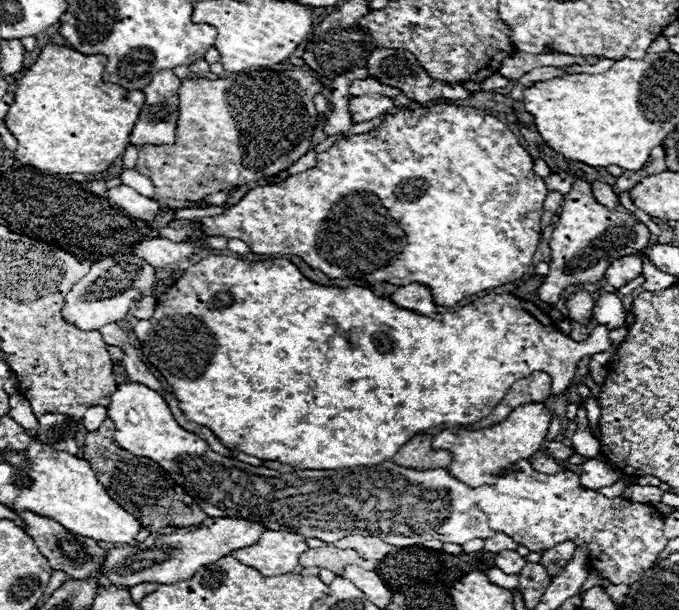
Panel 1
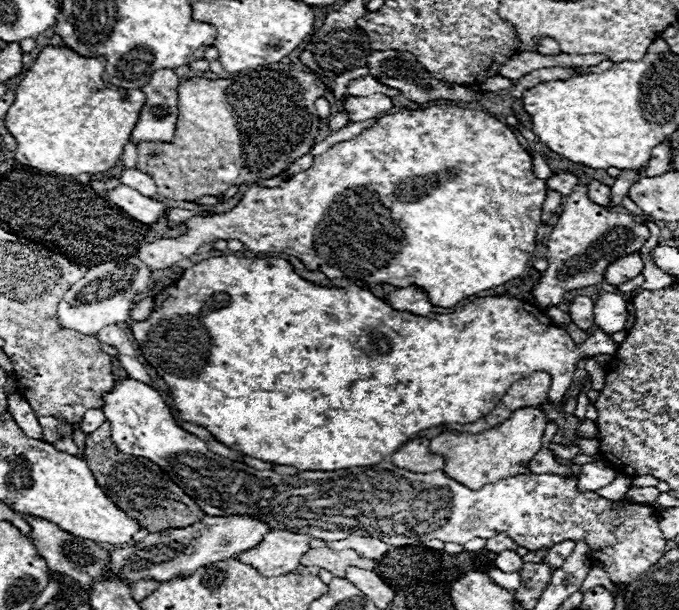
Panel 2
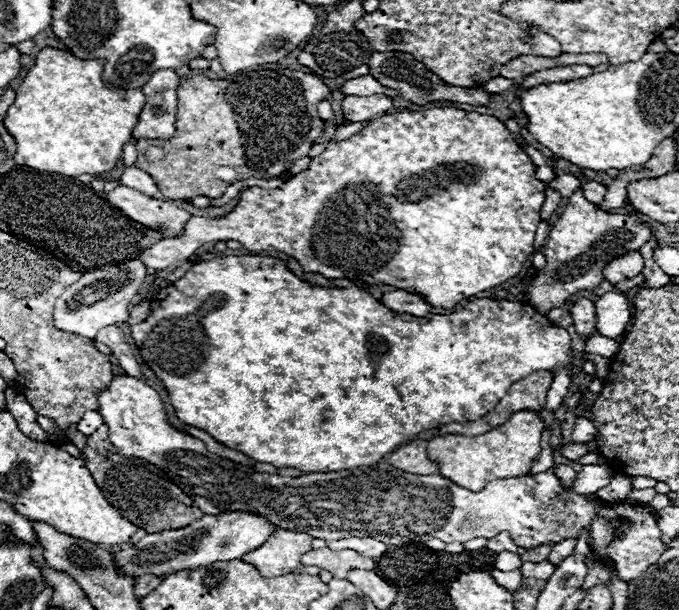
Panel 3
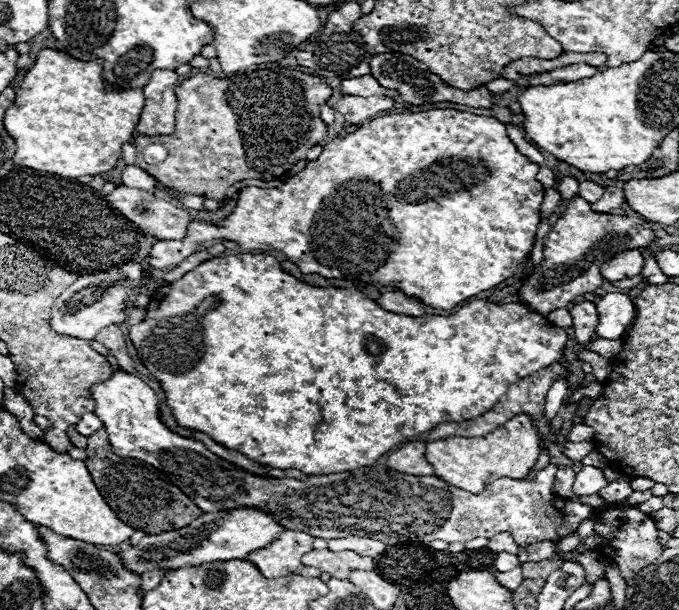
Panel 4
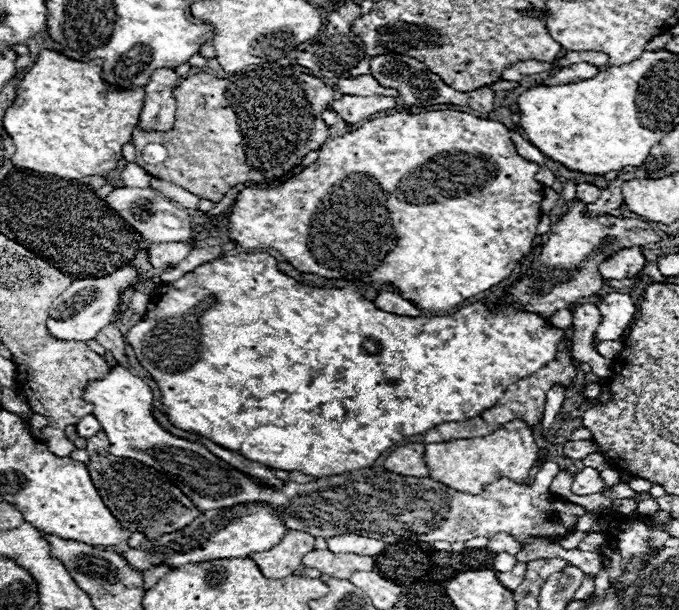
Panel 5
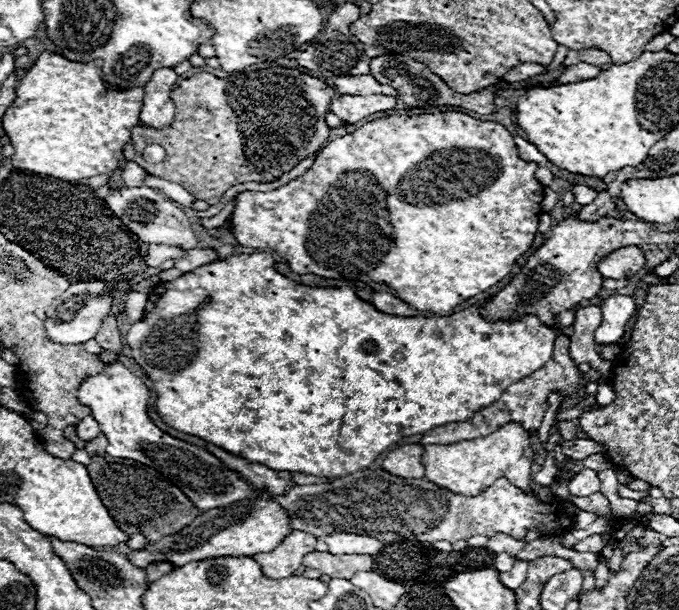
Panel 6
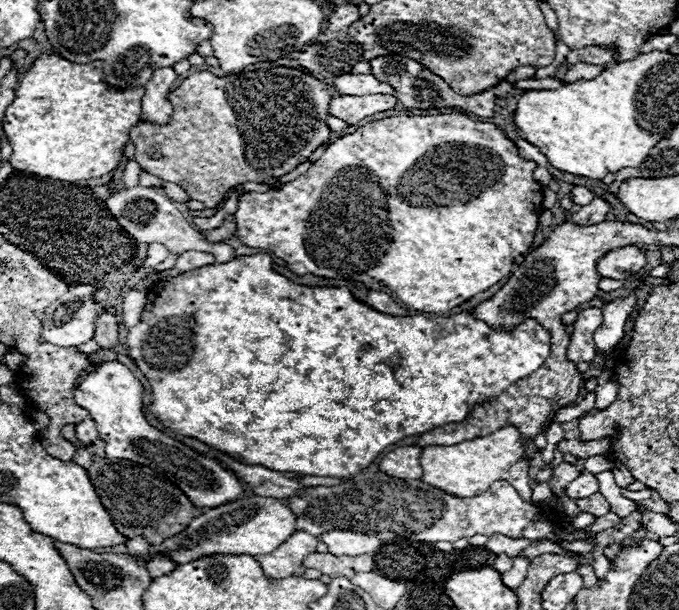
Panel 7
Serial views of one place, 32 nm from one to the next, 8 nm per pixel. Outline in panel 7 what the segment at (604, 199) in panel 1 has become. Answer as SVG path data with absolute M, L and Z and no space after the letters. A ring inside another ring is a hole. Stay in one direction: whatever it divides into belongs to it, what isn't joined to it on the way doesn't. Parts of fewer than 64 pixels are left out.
M574 186L572 192L570 192L570 196L572 196L574 204L580 204L580 206L586 206L586 204L590 204L594 200L594 192L590 192L584 186Z

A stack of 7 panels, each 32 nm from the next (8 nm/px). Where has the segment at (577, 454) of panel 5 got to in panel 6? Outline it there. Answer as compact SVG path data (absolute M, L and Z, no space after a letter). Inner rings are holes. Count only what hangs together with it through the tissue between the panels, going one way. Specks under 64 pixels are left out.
M566 440L560 444L560 448L562 448L562 454L572 460L584 460L590 454L604 452L604 446L594 440Z

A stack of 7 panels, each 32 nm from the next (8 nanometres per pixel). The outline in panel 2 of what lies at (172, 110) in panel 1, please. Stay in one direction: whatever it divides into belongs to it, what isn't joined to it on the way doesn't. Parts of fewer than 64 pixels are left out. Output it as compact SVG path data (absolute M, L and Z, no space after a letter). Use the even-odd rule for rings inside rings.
M158 70L148 86L142 88L146 94L144 110L140 110L140 122L132 130L130 142L172 142L178 118L178 90L180 78L174 70Z

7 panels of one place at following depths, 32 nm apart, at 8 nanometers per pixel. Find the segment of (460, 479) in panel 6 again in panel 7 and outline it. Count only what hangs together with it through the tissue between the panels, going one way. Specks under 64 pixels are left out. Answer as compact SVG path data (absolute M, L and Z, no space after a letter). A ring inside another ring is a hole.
M506 426L490 436L464 440L452 446L426 446L422 450L420 464L424 470L422 476L424 482L462 498L482 494L497 480L508 480L514 488L520 490L524 501L532 500L530 476L528 476L530 460L526 458L526 442L522 440L520 430L516 426Z

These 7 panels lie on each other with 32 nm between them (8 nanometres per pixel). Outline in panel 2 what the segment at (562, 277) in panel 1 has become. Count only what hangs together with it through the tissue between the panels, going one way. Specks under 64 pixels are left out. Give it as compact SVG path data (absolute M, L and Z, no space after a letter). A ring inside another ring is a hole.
M576 184L572 194L564 200L564 210L548 238L548 270L540 276L534 288L534 298L540 308L558 306L564 292L592 286L602 282L604 270L620 256L638 252L650 238L646 224L638 222L632 214L610 212L608 208L588 198L588 186Z

